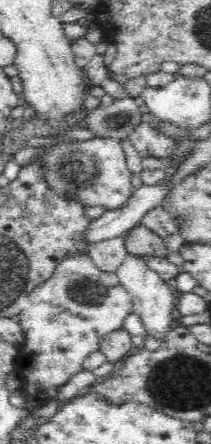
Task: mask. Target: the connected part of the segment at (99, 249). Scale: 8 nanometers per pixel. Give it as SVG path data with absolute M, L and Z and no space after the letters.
M127 233L112 238L89 246L89 249L87 249L87 254L93 258L95 265L107 272L115 272L128 254L126 247Z

